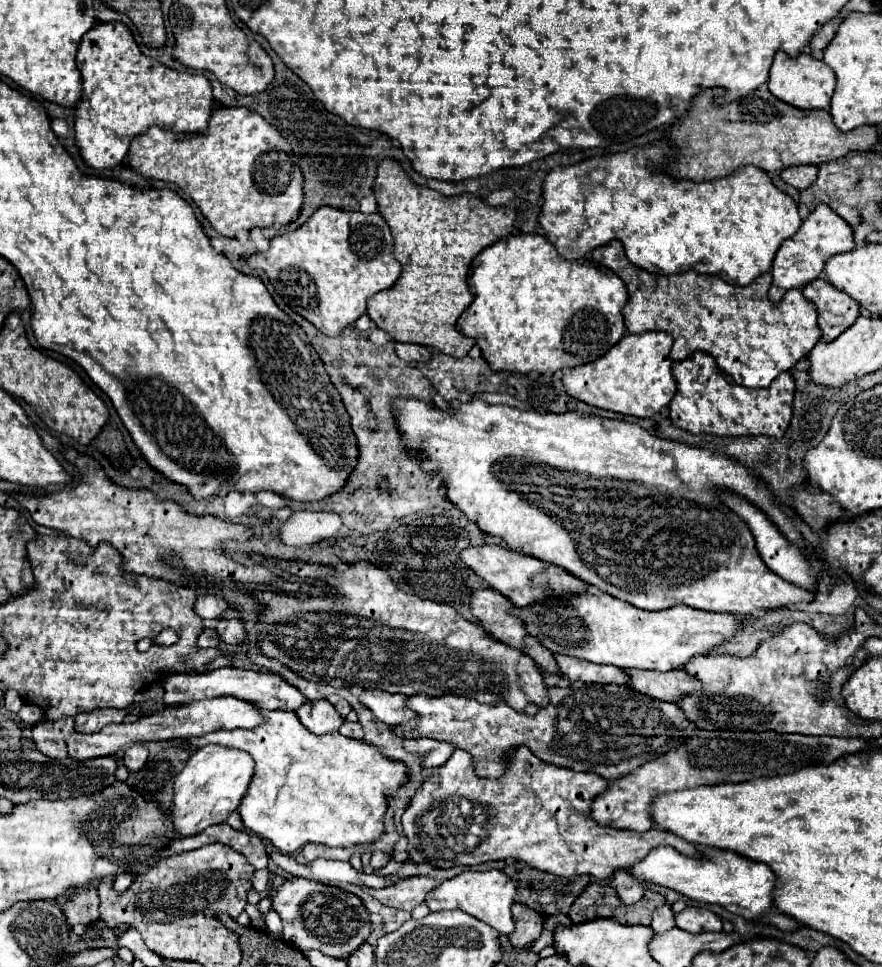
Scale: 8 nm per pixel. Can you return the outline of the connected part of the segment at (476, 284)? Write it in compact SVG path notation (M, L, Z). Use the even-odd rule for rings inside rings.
M514 234L482 250L472 262L470 282L474 302L458 318L458 330L474 338L492 370L546 374L588 364L604 356L626 334L622 310L628 290L624 282L608 268L562 258L540 234Z

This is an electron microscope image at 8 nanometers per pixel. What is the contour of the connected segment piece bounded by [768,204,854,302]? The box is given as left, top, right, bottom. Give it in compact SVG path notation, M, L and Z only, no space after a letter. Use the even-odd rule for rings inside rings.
M824 204L816 206L816 210L810 212L810 216L802 222L800 230L792 238L784 240L780 250L776 252L776 258L774 258L774 264L772 264L774 282L772 282L768 298L772 302L778 302L790 288L802 290L808 282L820 278L824 264L830 256L840 254L840 252L848 252L852 248L854 248L852 228L832 208L828 208Z

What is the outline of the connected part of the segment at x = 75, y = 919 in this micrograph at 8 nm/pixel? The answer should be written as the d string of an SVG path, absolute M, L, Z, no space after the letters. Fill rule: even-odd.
M80 888L66 904L64 904L64 914L68 918L68 924L74 926L74 924L94 924L100 920L100 914L98 914L98 892L96 888Z

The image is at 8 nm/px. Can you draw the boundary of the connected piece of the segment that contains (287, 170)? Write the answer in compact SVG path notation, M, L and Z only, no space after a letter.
M218 108L212 112L206 132L176 134L154 126L146 134L152 138L154 146L142 148L140 142L134 140L128 152L128 164L146 178L166 180L182 188L220 236L234 238L240 230L250 230L254 226L280 228L298 218L304 202L304 174L298 154L288 146L288 140L256 112L248 108Z

